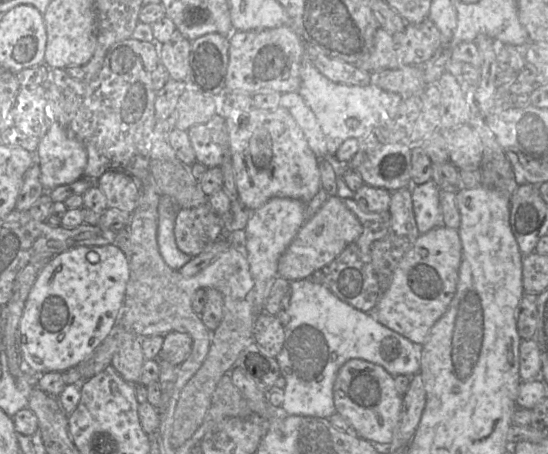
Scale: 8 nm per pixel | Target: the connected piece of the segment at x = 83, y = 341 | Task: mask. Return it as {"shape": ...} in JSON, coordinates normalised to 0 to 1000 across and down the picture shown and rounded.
{"shape":[[[210,540],[146,542],[102,562],[71,601],[35,709],[36,764],[57,817],[115,819],[153,795],[215,711],[237,595],[224,553]]]}

